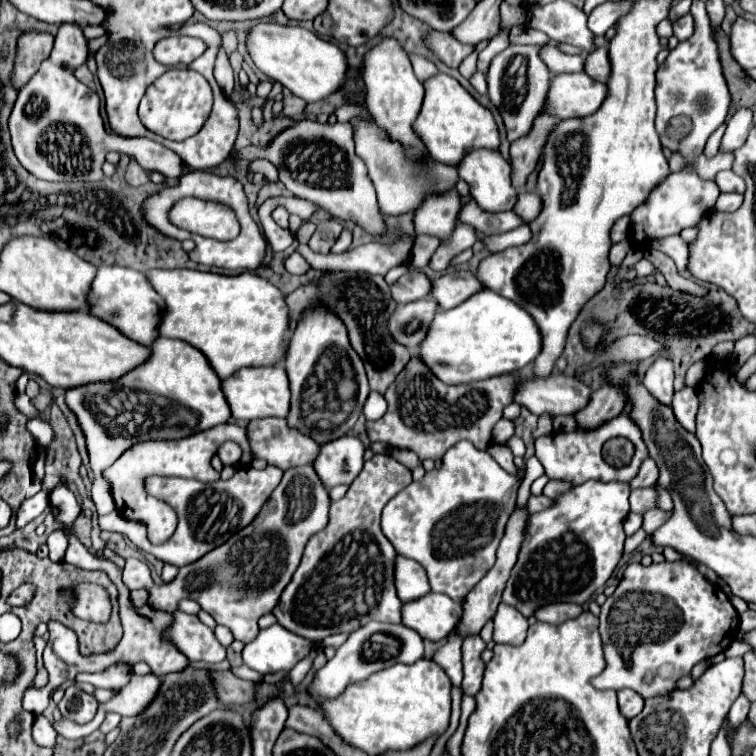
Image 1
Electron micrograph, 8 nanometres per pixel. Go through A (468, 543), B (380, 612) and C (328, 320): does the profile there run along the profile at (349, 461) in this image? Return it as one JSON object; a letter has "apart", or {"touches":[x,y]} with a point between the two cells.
{"A":"apart","B":{"touches":[358,475]},"C":{"touches":[336,439]}}

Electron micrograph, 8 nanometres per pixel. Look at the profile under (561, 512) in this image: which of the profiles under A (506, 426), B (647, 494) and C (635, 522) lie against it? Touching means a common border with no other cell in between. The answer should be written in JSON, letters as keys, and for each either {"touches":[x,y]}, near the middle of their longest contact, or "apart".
{"A":"apart","B":{"touches":[628,500]},"C":{"touches":[623,524]}}

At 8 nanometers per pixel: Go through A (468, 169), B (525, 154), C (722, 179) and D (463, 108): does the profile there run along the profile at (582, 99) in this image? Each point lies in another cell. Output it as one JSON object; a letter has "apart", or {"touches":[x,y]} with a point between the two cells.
{"A":"apart","B":{"touches":[550,115]},"C":"apart","D":"apart"}

